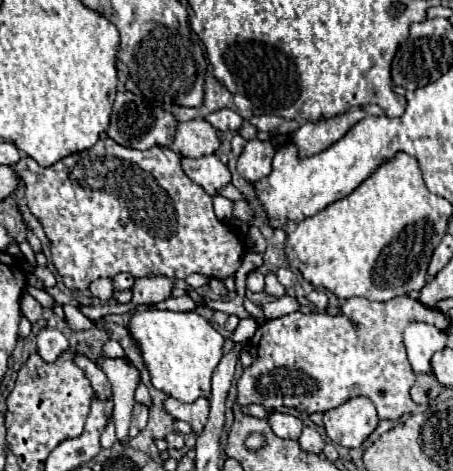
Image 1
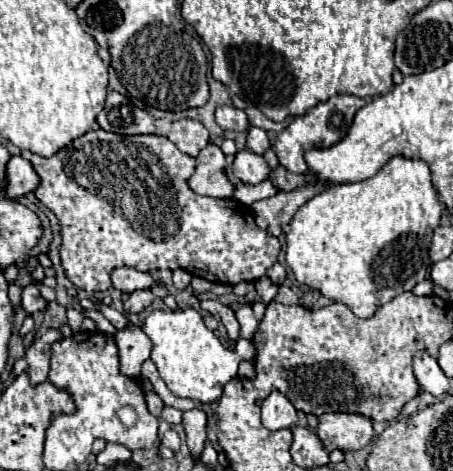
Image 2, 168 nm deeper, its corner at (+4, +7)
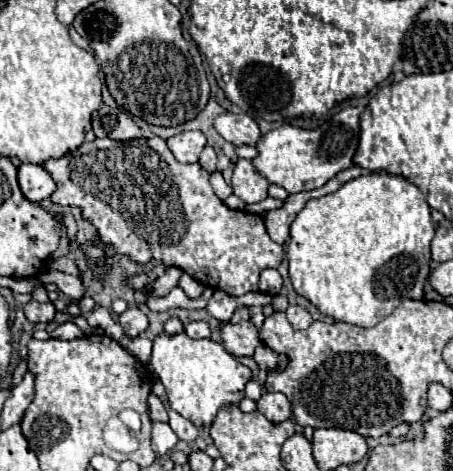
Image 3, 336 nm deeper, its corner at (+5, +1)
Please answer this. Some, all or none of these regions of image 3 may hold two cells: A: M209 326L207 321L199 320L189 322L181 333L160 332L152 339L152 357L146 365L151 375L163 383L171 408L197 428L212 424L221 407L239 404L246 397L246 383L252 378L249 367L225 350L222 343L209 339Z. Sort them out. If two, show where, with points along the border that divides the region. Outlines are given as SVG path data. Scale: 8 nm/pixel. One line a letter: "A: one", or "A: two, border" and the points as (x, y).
A: two, border (184, 329), (193, 338), (208, 338)

